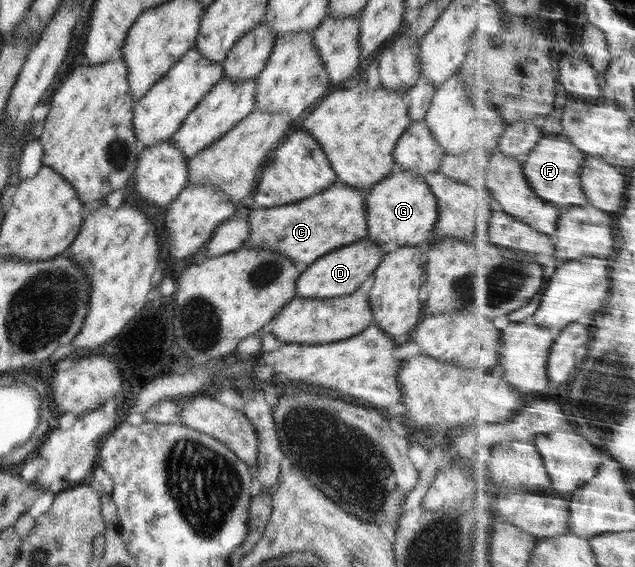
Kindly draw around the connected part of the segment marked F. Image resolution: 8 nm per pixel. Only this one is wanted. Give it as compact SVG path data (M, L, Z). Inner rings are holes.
M566 135L545 136L537 149L529 155L529 159L524 162L525 174L537 195L554 203L565 213L573 206L590 204L588 194L585 193L582 175L587 157L589 154L579 149Z

